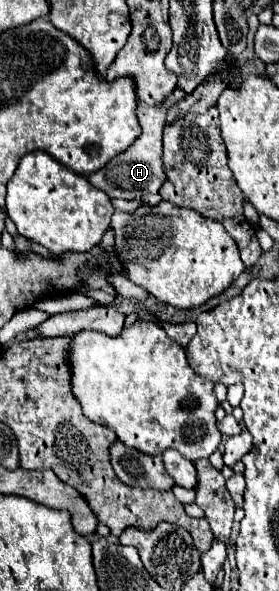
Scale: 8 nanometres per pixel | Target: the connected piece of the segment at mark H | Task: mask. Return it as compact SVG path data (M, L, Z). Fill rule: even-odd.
M175 90L171 96L167 96L163 102L159 102L155 106L139 106L137 116L139 116L139 124L143 128L143 134L139 136L139 140L135 140L135 144L131 144L131 148L127 148L127 152L115 156L115 160L111 160L111 164L107 164L107 168L93 172L89 176L91 184L95 184L99 190L103 190L109 198L133 200L133 198L141 198L145 194L157 194L159 188L163 186L163 182L167 180L165 164L163 164L165 118L167 118L167 112L175 104L179 104L185 96L187 96L185 90Z

